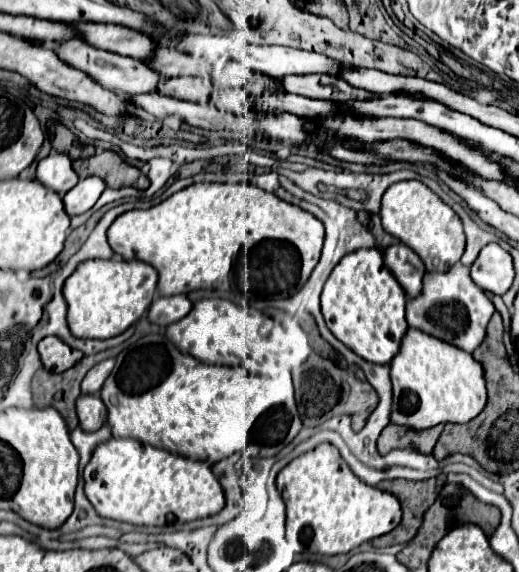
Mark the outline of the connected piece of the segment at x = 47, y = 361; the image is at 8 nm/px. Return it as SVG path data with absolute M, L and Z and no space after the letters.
M57 336L43 338L39 342L39 354L41 354L43 366L47 370L51 370L51 372L57 372L57 374L69 370L71 366L75 366L83 358L83 352L81 350L75 350L75 348L67 346Z

